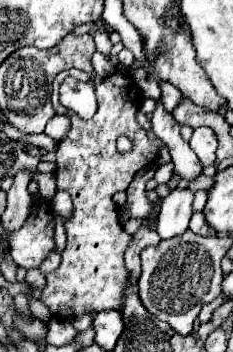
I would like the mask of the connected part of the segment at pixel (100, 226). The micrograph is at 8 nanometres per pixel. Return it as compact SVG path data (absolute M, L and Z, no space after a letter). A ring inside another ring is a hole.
M114 73L106 77L96 85L96 97L98 111L92 119L68 115L72 127L56 149L56 183L58 189L70 193L74 209L64 221L68 241L62 251L62 263L56 271L46 275L46 287L42 289L40 301L52 315L62 319L124 307L126 289L130 287L124 251L128 249L132 235L124 233L119 207L112 201L112 195L126 191L134 175L158 159L158 141L152 141L136 123L136 111L142 97L130 75ZM118 135L128 135L134 141L132 153L116 153Z

